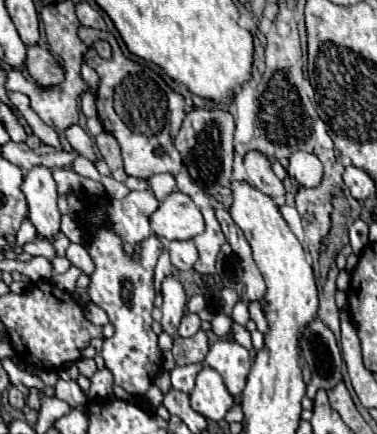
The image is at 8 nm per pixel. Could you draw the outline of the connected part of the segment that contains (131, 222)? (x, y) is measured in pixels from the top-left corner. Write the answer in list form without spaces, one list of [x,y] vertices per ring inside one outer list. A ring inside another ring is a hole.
[[[151,189],[131,191],[121,199],[121,207],[109,207],[115,231],[125,239],[125,251],[133,253],[133,245],[149,237],[149,215],[157,209],[159,201]]]

